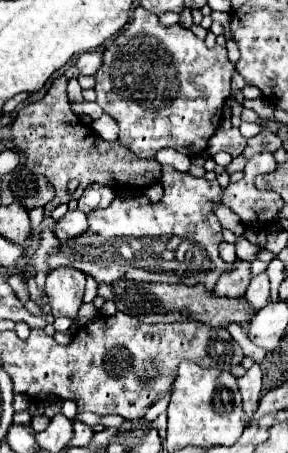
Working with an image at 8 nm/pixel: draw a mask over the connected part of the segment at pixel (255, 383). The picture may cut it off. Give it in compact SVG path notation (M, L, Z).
M253 364L247 374L243 378L239 378L239 392L243 396L243 410L245 416L243 420L249 422L259 406L259 398L261 398L261 368L259 364Z

